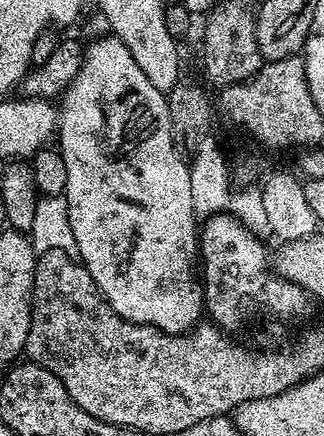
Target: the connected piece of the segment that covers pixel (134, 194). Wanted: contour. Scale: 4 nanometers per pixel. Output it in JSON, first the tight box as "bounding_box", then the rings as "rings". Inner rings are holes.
{"bounding_box":[58,33,206,333],"rings":[[[111,33],[105,35],[105,39],[96,39],[92,44],[89,42],[85,46],[82,69],[78,69],[78,77],[70,81],[70,85],[58,99],[58,140],[60,139],[58,150],[62,161],[66,161],[66,189],[63,197],[68,202],[70,229],[74,229],[75,254],[96,281],[105,300],[121,316],[133,323],[152,324],[169,333],[190,332],[201,320],[202,310],[206,304],[204,288],[198,278],[198,219],[196,223],[196,203],[192,200],[194,192],[191,187],[189,164],[185,160],[180,160],[180,155],[176,152],[178,140],[172,133],[170,109],[165,92],[150,85],[150,77],[146,77],[146,73],[138,69],[138,65],[130,57],[130,49],[121,39],[117,39]]]}

